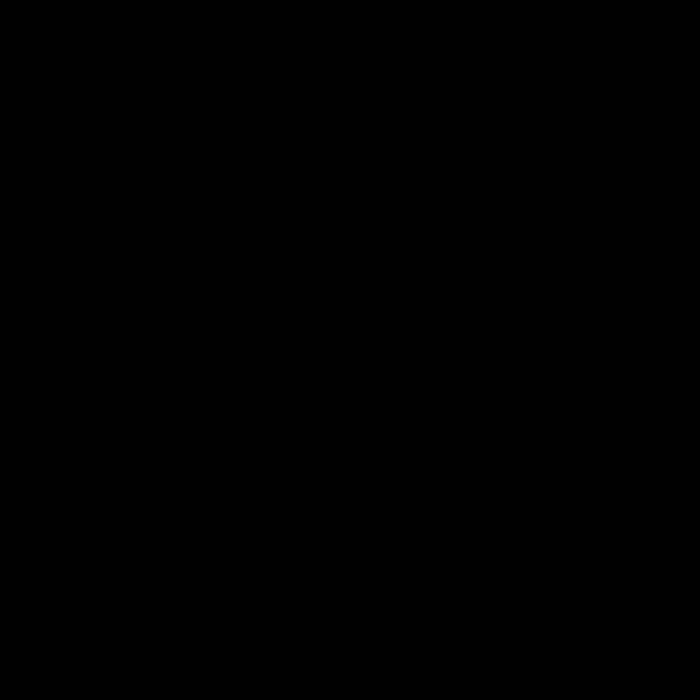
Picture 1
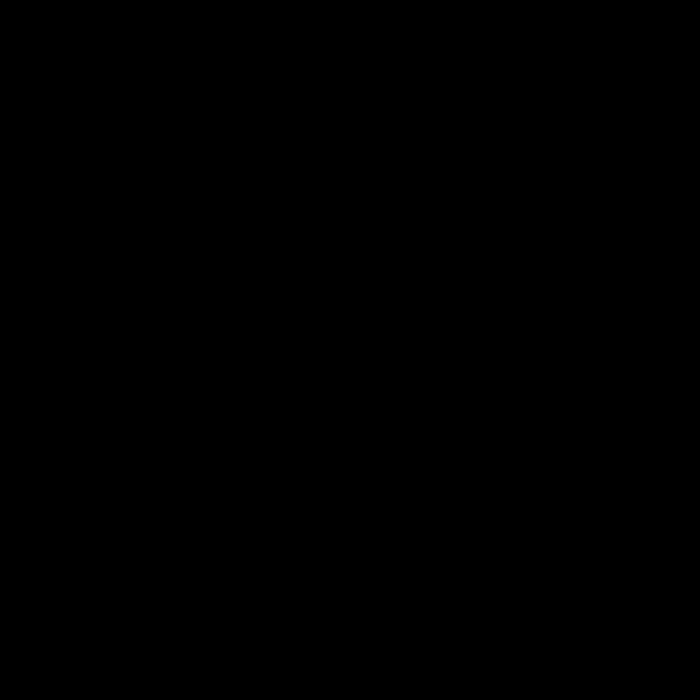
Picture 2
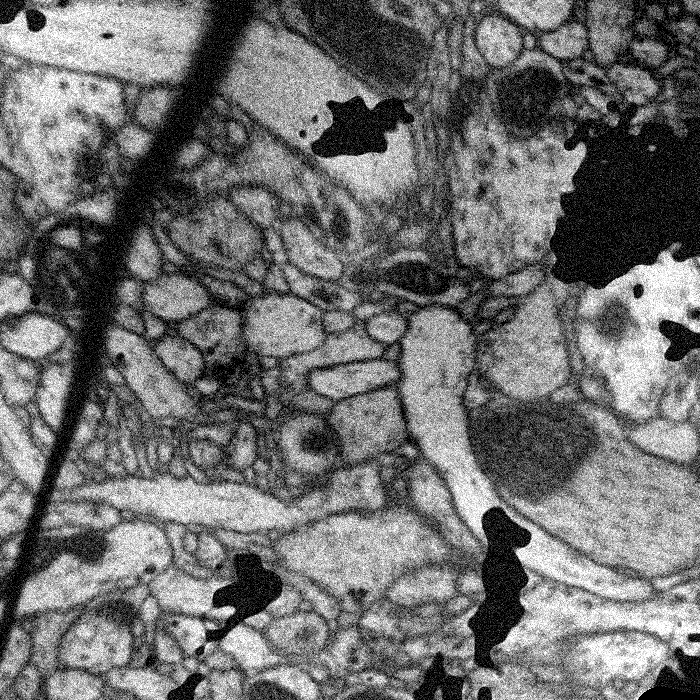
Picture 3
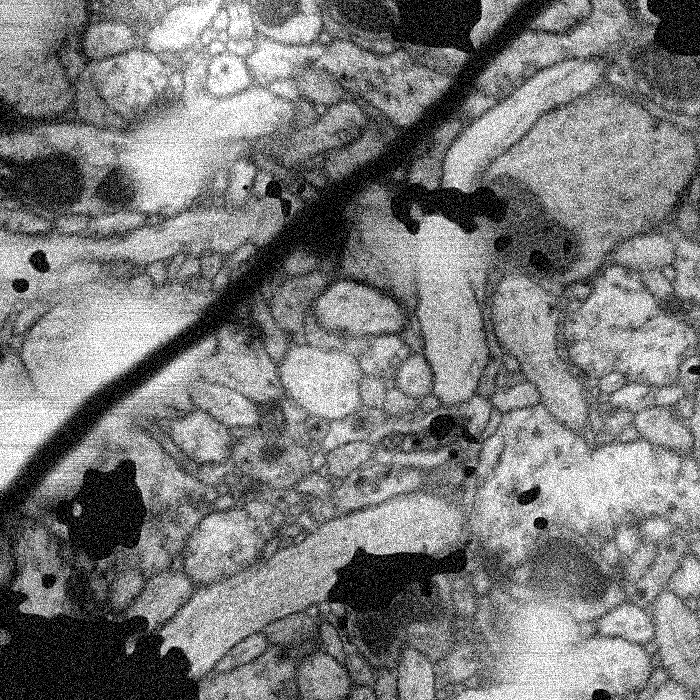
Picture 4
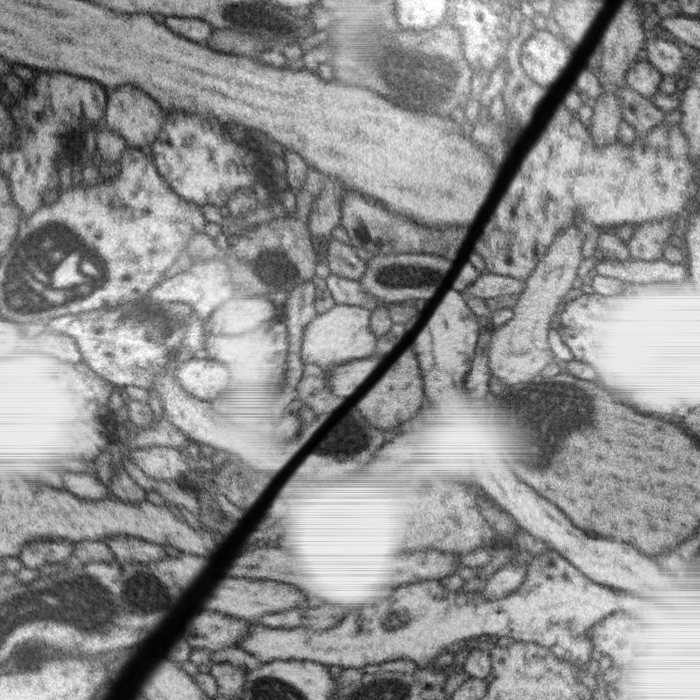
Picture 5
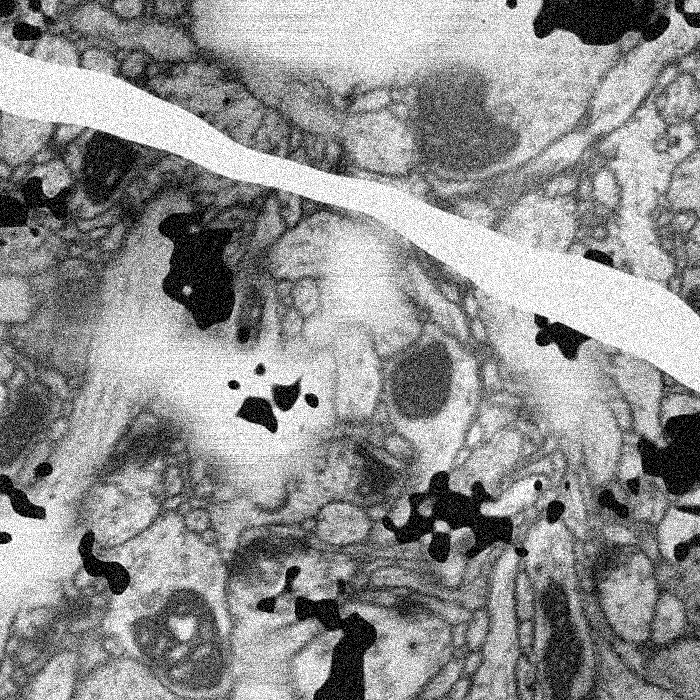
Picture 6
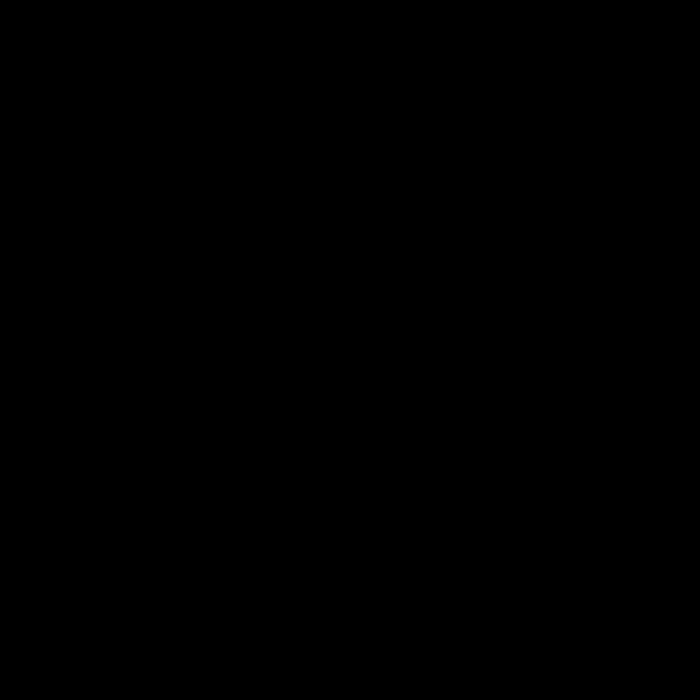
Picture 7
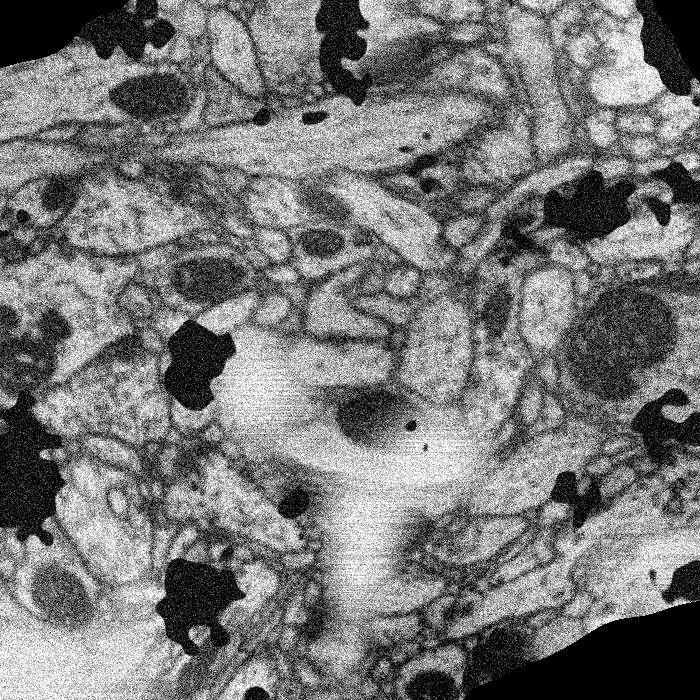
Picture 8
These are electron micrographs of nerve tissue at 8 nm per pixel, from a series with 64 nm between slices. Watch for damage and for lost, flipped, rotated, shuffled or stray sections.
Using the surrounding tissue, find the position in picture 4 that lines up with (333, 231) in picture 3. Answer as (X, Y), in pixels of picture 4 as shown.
(370, 477)

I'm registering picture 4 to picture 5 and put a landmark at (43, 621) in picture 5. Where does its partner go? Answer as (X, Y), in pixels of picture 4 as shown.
(19, 160)

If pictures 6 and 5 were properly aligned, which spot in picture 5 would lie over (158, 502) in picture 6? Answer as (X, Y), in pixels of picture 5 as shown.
(211, 199)

